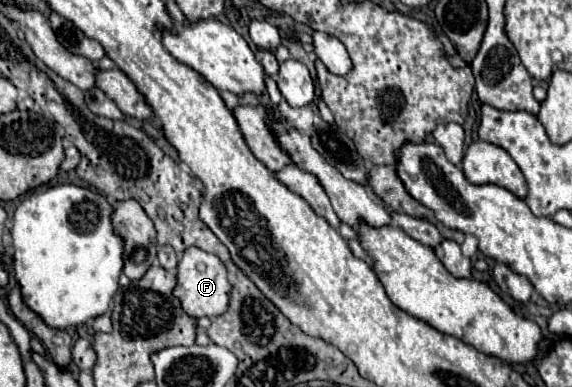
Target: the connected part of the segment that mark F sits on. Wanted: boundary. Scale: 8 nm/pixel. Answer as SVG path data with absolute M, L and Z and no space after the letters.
M191 247L185 251L183 259L179 261L179 273L177 273L177 285L173 289L173 295L181 301L181 307L189 317L217 317L227 311L227 301L231 293L231 285L227 281L227 269L219 261L217 255L207 253L199 247Z

